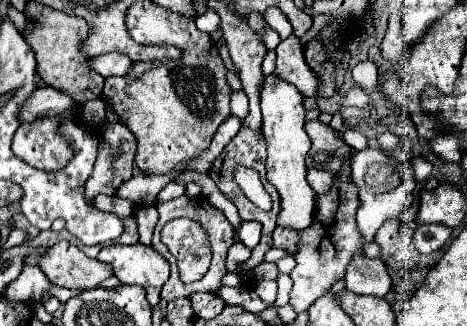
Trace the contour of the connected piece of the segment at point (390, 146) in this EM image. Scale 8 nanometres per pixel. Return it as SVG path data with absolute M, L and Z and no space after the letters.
M383 133L383 135L377 137L377 141L381 143L381 147L385 151L395 151L399 147L399 143L401 143L401 139L395 133Z

